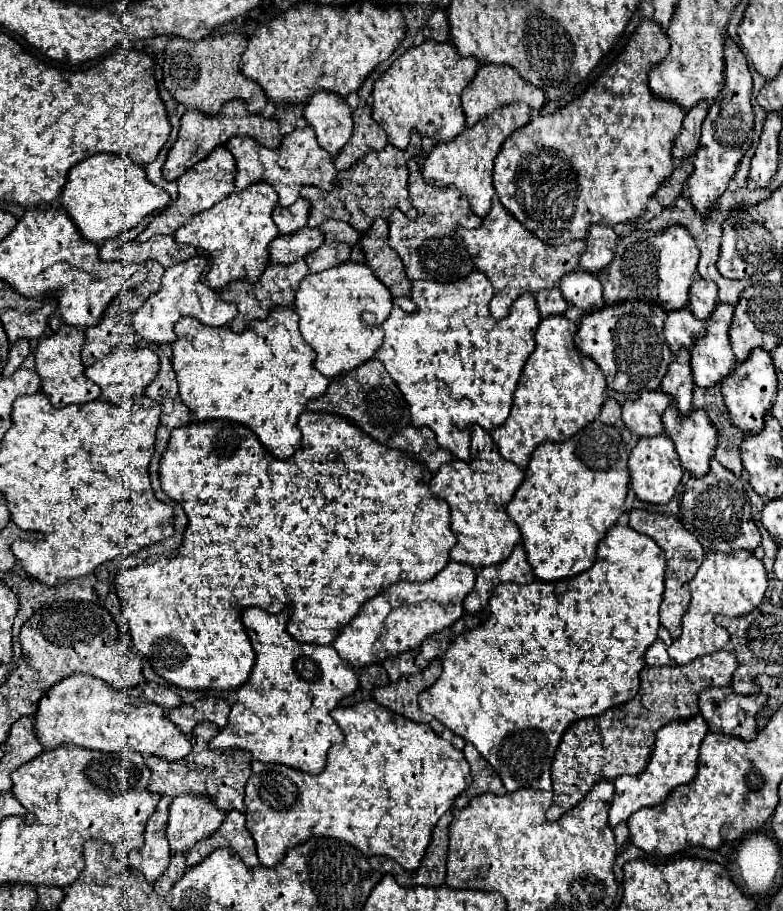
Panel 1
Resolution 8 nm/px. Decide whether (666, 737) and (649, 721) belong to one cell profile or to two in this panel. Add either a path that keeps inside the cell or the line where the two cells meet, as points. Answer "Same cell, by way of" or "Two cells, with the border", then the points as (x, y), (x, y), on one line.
Two cells, with the border (627, 775), (639, 775), (642, 774), (642, 771), (646, 770), (654, 752), (656, 733), (662, 727), (680, 719), (693, 718), (694, 715), (699, 714)

